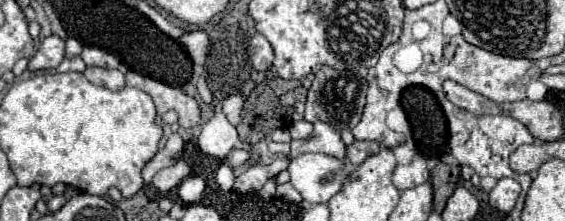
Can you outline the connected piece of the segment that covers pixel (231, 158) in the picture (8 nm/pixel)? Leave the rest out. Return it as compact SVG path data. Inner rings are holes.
M234 148L234 150L230 150L230 152L228 152L228 156L222 160L222 164L230 166L232 170L236 170L236 168L240 168L240 166L244 166L244 164L246 164L248 156L250 156L250 154L248 154L246 150L242 150L242 148Z

